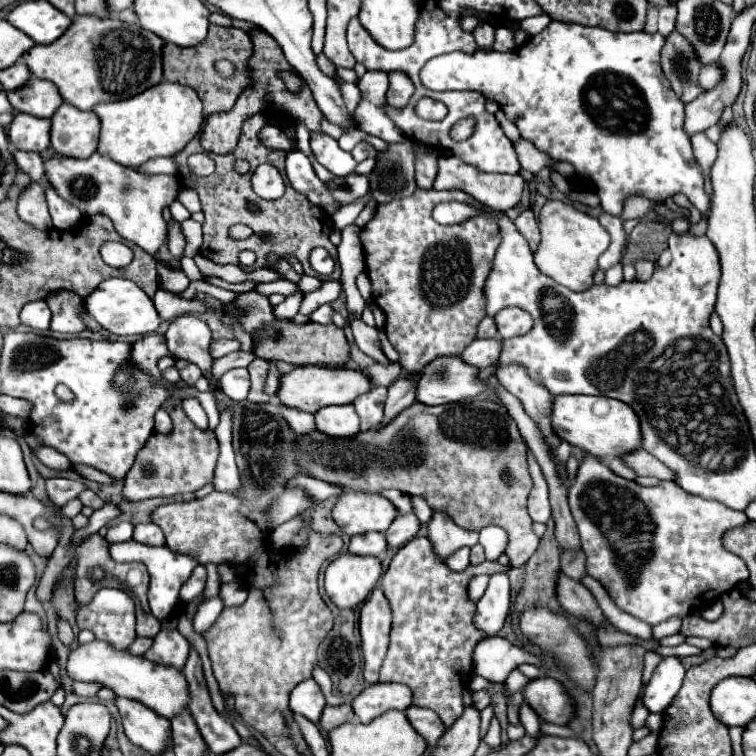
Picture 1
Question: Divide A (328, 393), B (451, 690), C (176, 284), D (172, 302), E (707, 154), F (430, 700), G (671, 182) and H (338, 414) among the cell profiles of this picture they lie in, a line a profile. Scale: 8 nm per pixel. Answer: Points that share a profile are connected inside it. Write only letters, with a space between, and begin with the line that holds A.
A
B F
C
D
E
G
H

